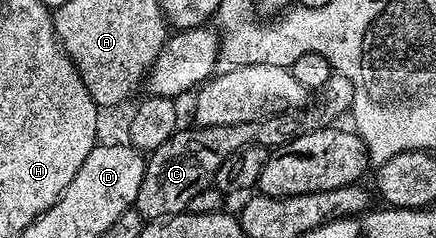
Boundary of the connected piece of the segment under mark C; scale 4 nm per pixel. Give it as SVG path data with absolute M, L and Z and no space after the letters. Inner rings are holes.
M332 72L330 79L318 90L319 102L308 103L301 109L291 109L287 113L269 115L265 119L257 119L253 123L229 123L213 127L180 128L168 141L161 143L155 152L146 158L145 175L141 179L141 191L137 191L134 208L148 222L171 217L174 213L186 210L189 199L200 191L212 188L217 170L233 151L241 151L241 147L260 145L269 151L280 149L287 141L297 139L306 133L334 126L339 116L346 114L351 108L353 99L353 83L345 79L345 75Z

